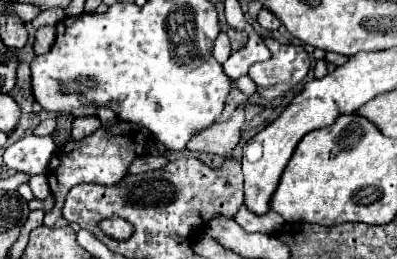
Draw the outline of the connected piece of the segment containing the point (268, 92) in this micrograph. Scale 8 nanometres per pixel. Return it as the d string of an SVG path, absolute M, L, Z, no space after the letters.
M266 39L266 45L272 57L264 63L254 63L248 71L248 77L258 85L258 91L266 99L274 99L282 93L288 93L306 77L310 59L308 53L296 45L280 45L274 39Z

